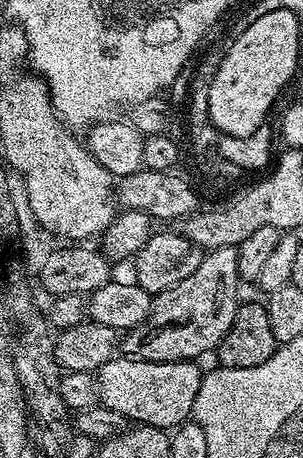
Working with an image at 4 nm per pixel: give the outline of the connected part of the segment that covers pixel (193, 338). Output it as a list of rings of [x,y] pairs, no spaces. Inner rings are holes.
[[[236,247],[205,251],[202,254],[199,269],[195,269],[195,273],[191,273],[191,277],[183,277],[183,281],[179,281],[179,285],[152,296],[149,316],[137,327],[124,332],[119,343],[120,354],[149,362],[179,362],[181,360],[197,361],[200,360],[200,355],[205,355],[208,351],[209,354],[216,352],[217,346],[223,341],[227,329],[231,329],[237,316],[239,306],[237,283],[241,282]]]

